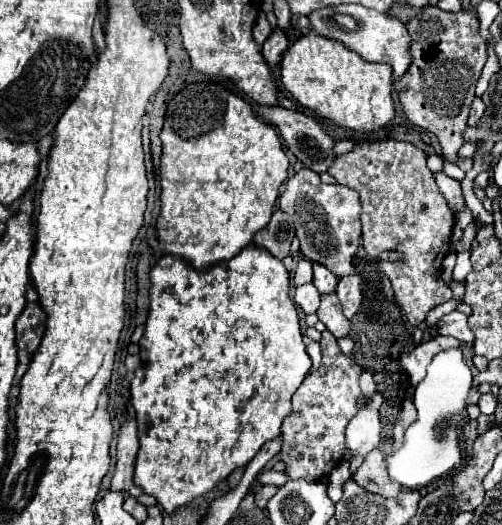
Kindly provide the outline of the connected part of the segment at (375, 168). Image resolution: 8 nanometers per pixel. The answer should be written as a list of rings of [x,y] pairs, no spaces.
[[[404,141],[358,143],[350,153],[340,155],[330,171],[340,185],[354,189],[362,201],[362,247],[368,255],[398,251],[402,259],[380,261],[396,291],[396,303],[404,309],[410,325],[418,327],[430,309],[454,299],[442,281],[442,261],[450,251],[454,213],[426,167],[426,153]]]

